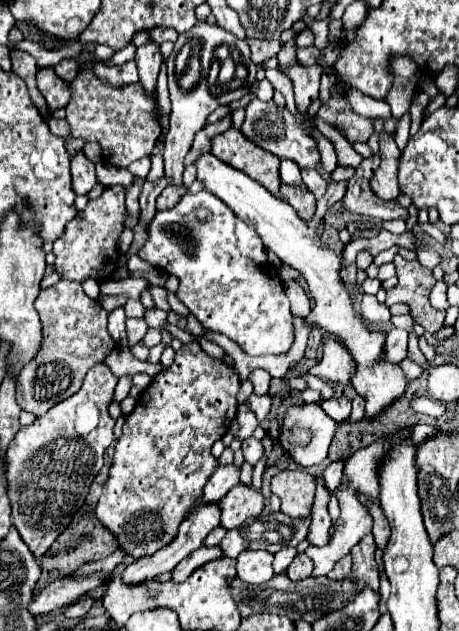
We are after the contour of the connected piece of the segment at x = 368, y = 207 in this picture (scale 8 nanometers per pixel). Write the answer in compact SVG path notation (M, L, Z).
M374 154L372 158L362 160L362 164L356 168L354 178L348 182L348 190L344 196L344 206L354 212L368 218L374 218L376 222L384 220L408 220L408 210L402 208L398 202L384 202L376 198L370 190L370 178L380 166L380 154Z

